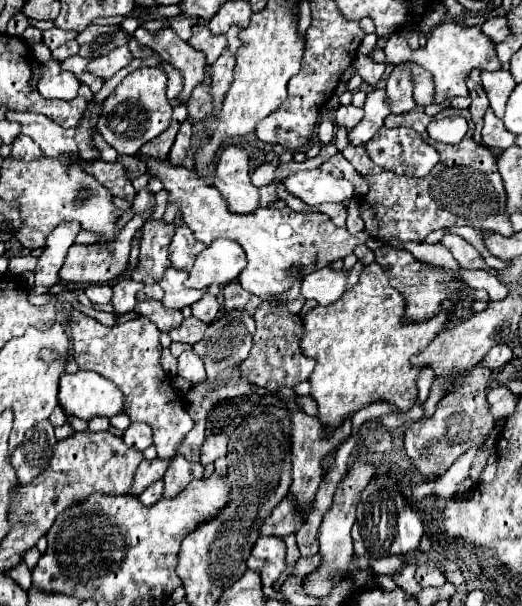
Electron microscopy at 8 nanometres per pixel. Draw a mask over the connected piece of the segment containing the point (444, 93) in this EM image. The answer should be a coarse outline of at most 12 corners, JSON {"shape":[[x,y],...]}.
{"shape":[[452,20],[412,50],[389,38],[387,64],[408,58],[432,72],[436,104],[468,96],[474,68],[498,70],[494,42],[480,26]]}

